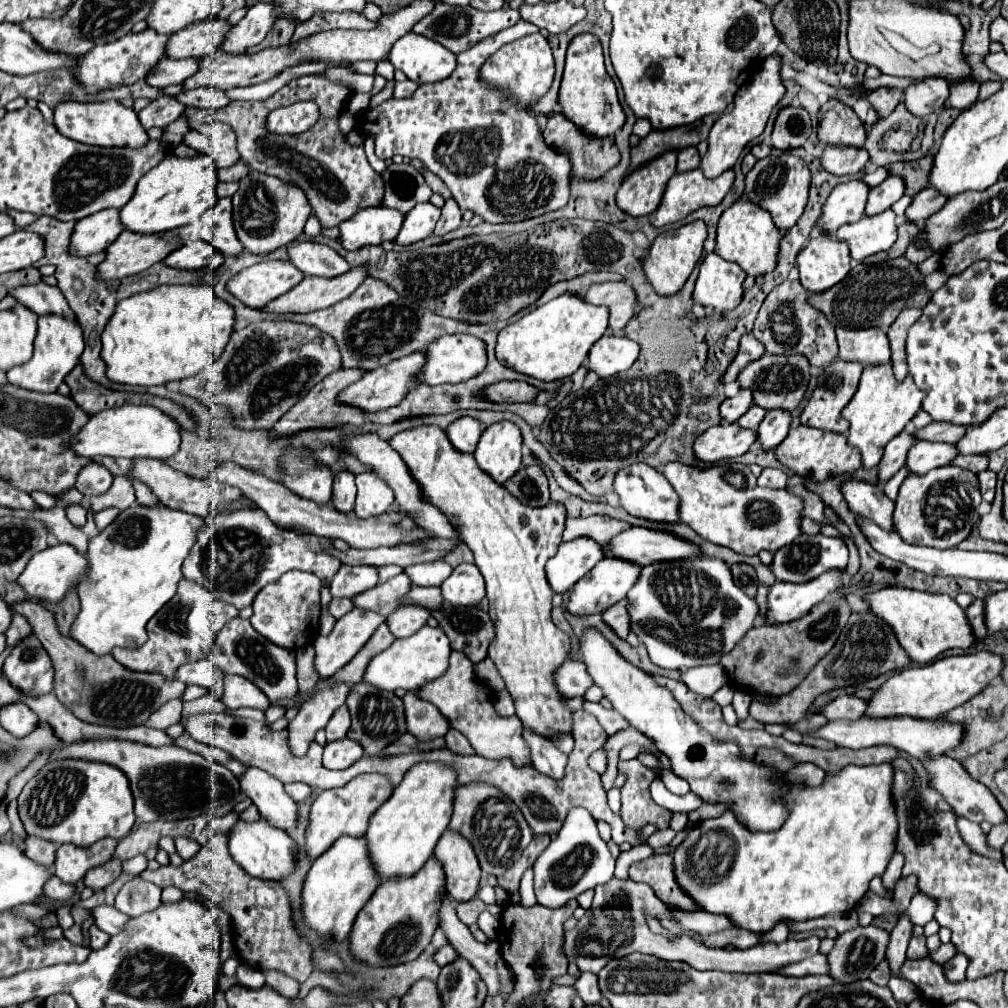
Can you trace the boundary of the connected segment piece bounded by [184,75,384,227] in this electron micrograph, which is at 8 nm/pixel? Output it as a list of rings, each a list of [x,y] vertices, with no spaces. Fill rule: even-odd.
[[[304,75],[286,83],[266,101],[232,101],[224,109],[204,111],[186,109],[184,117],[190,129],[198,125],[222,121],[228,123],[238,137],[240,159],[248,165],[248,171],[266,173],[286,183],[298,185],[312,207],[312,215],[318,217],[322,227],[336,227],[350,219],[356,211],[382,205],[382,177],[368,165],[364,147],[354,147],[346,141],[346,135],[338,127],[338,117],[352,99],[352,91],[346,91],[342,81],[330,81],[322,75]],[[298,101],[314,101],[320,109],[320,119],[314,129],[300,135],[272,135],[266,129],[266,117],[272,109],[288,107]]]

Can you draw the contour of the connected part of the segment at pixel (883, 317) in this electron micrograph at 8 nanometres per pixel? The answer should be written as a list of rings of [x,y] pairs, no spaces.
[[[898,257],[898,259],[890,259],[884,263],[876,263],[876,265],[854,265],[852,271],[844,277],[844,281],[840,281],[838,285],[834,285],[834,289],[828,289],[824,293],[808,293],[808,301],[810,305],[814,305],[818,311],[822,311],[826,315],[826,319],[830,323],[834,323],[836,327],[848,327],[848,329],[864,329],[864,327],[882,327],[888,329],[894,319],[900,315],[902,309],[906,307],[924,307],[930,301],[932,291],[926,289],[924,285],[924,275],[918,271],[918,265],[910,263],[906,257]]]

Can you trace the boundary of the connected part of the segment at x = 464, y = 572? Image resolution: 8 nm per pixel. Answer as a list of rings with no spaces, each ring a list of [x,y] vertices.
[[[462,563],[440,585],[442,597],[452,605],[478,605],[484,599],[484,577],[476,565]]]

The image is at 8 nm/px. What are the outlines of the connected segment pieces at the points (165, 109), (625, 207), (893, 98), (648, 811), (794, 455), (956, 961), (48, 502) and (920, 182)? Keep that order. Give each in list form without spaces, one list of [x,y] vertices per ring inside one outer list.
[[[158,97],[156,101],[148,103],[140,113],[140,123],[150,129],[150,127],[166,127],[174,123],[184,111],[184,105],[178,103],[174,97]]]
[[[668,151],[648,165],[636,169],[622,181],[616,193],[616,205],[632,217],[652,215],[658,209],[664,189],[674,173],[676,153]]]
[[[878,87],[868,95],[868,101],[872,103],[872,107],[880,117],[888,117],[894,111],[894,107],[900,103],[900,99],[902,99],[902,89],[884,91],[882,87]]]
[[[620,761],[618,771],[624,773],[628,779],[622,787],[622,809],[620,817],[630,829],[642,829],[644,825],[652,823],[658,829],[668,829],[672,813],[656,805],[650,797],[650,783],[658,777],[654,769],[644,767],[640,761]]]
[[[794,425],[788,437],[774,451],[782,465],[786,465],[796,475],[810,481],[824,481],[836,473],[854,473],[862,465],[862,457],[858,449],[848,445],[846,435],[832,433],[832,431],[818,431],[814,427],[804,427],[804,425]]]
[[[954,955],[950,961],[944,963],[944,975],[950,983],[960,983],[966,979],[968,959],[964,955]]]
[[[32,491],[32,493],[30,493],[30,497],[32,497],[32,499],[34,499],[34,503],[36,503],[38,507],[42,507],[42,509],[50,509],[50,507],[54,507],[54,505],[56,505],[56,501],[50,497],[50,493]]]
[[[922,157],[918,161],[902,161],[888,165],[890,175],[900,175],[906,185],[906,195],[914,197],[918,191],[928,187],[928,175],[932,169],[932,157]]]

